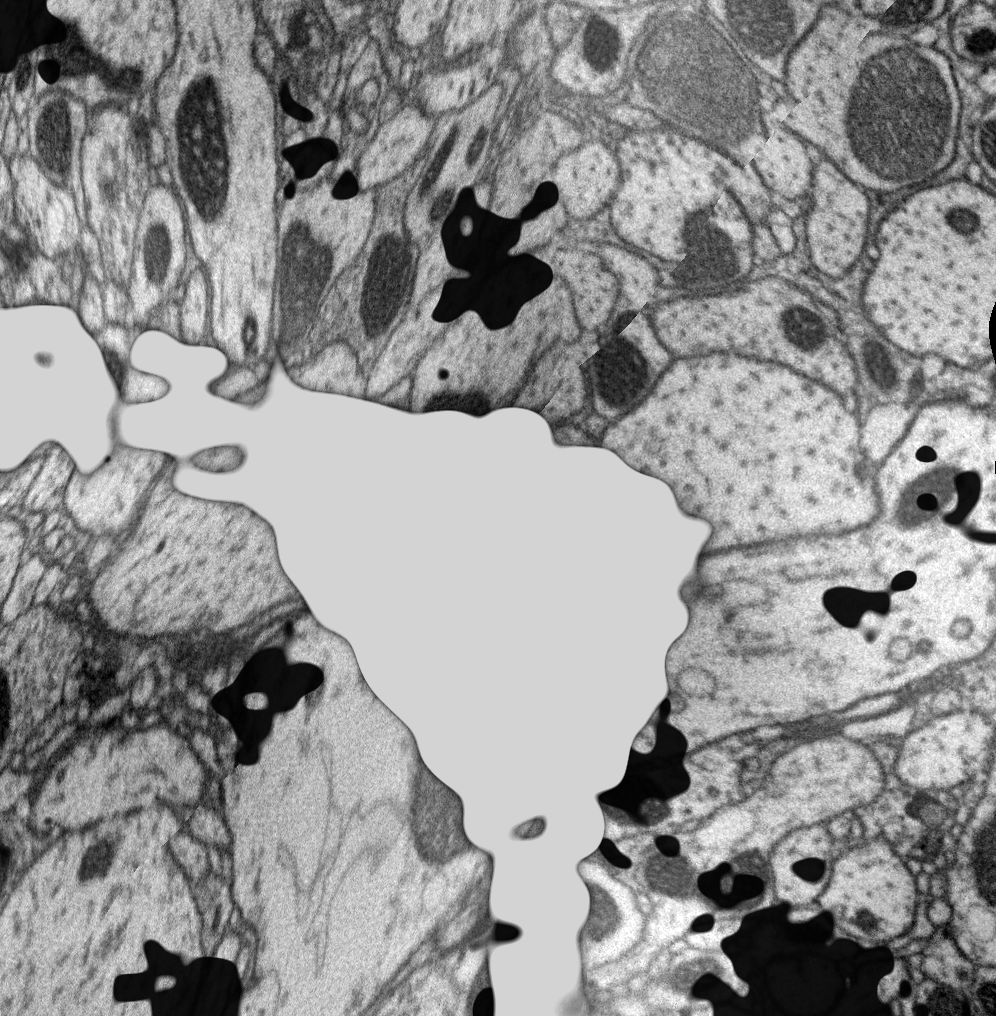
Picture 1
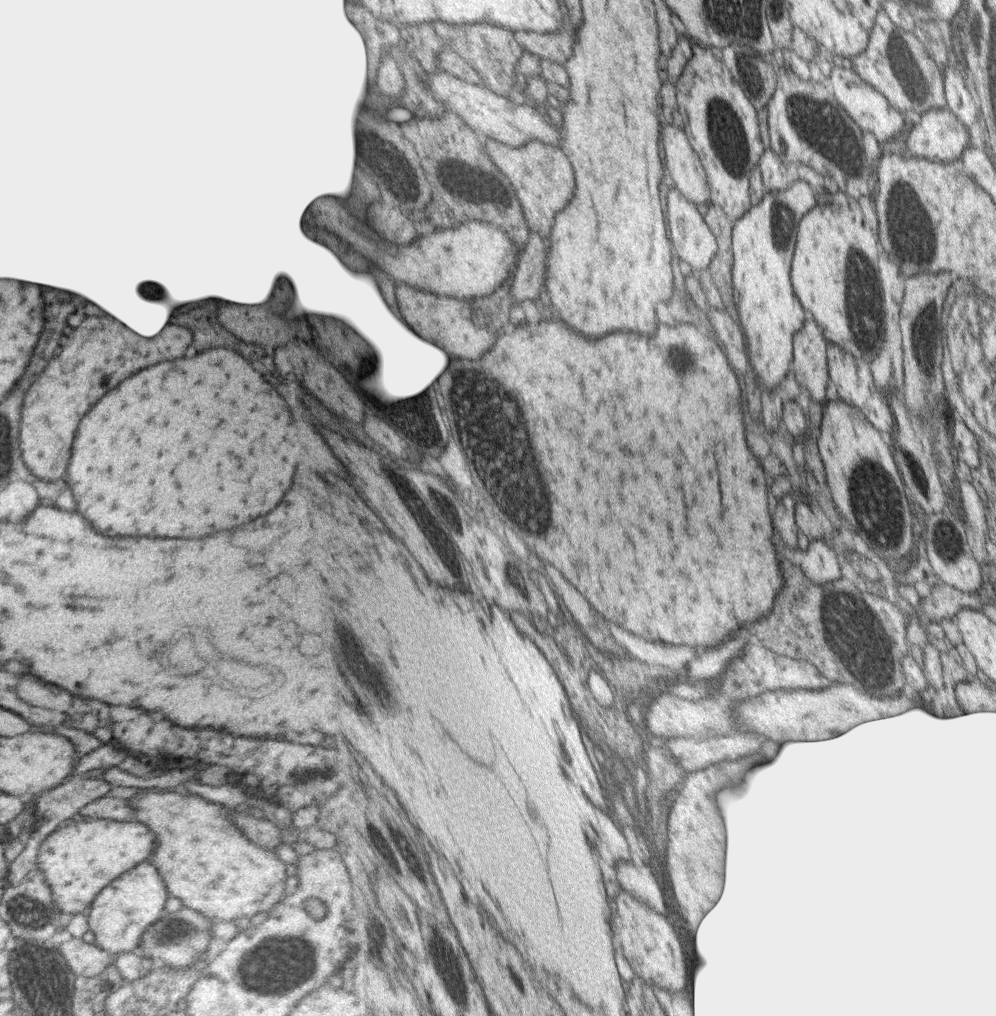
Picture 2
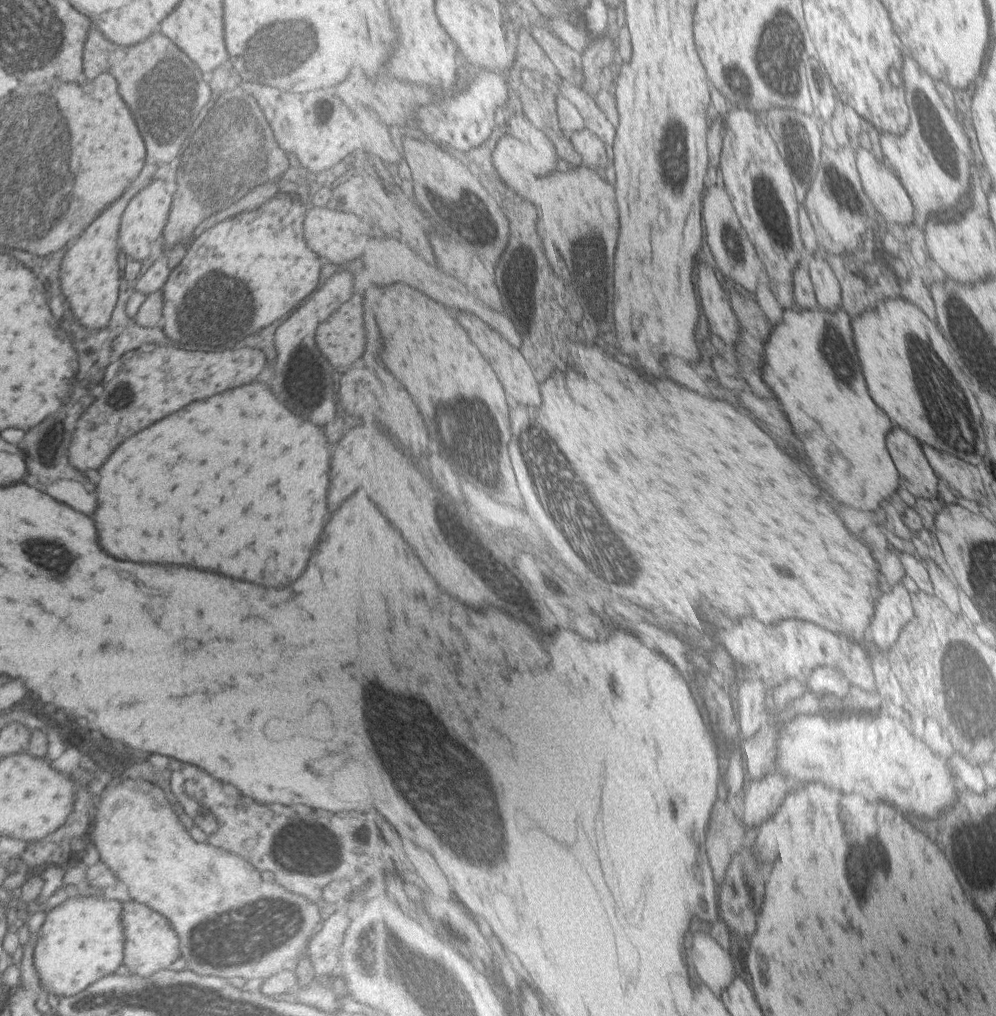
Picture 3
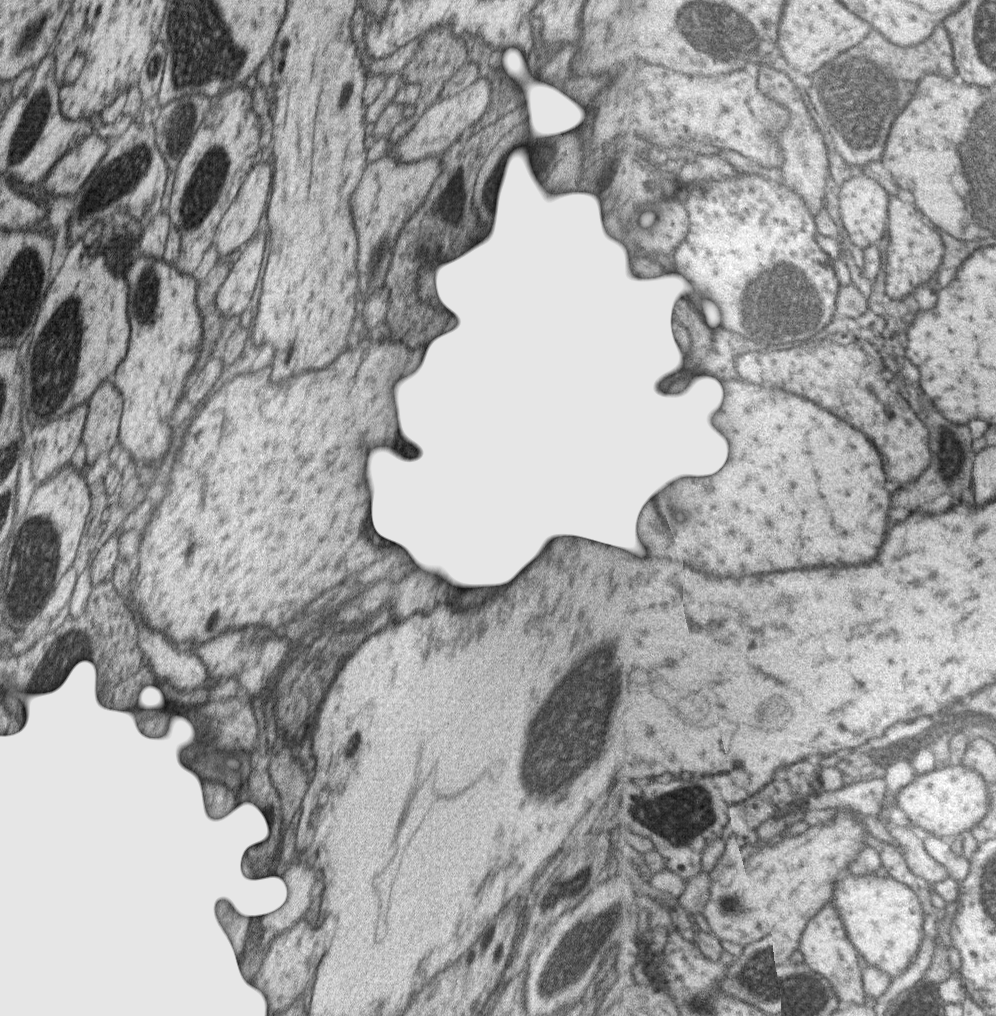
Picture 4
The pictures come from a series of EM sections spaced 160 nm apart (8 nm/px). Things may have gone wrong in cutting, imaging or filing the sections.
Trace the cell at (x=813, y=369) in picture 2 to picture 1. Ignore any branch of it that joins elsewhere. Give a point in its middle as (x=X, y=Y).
(x=42, y=497)

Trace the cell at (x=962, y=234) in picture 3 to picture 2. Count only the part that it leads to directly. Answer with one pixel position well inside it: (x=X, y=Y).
(x=939, y=136)

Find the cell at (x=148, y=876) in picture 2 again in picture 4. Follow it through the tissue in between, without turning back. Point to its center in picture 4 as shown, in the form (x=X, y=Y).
(x=824, y=946)

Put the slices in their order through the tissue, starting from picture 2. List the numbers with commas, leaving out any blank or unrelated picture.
2, 4, 3, 1

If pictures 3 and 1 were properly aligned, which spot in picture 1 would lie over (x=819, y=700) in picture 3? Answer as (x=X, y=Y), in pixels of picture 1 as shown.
(x=145, y=705)

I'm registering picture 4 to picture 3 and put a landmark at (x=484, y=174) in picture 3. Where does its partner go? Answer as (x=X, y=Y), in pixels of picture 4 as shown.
(x=497, y=128)

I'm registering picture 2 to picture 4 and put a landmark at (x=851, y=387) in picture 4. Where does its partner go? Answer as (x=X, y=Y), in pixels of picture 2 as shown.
(x=87, y=358)

